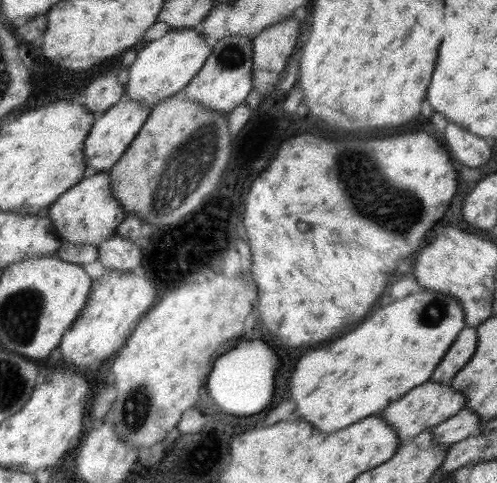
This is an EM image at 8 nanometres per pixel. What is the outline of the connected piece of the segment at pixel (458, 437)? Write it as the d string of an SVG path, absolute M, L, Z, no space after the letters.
M464 408L433 427L431 433L435 442L439 442L439 444L456 444L480 433L479 416L470 409Z

